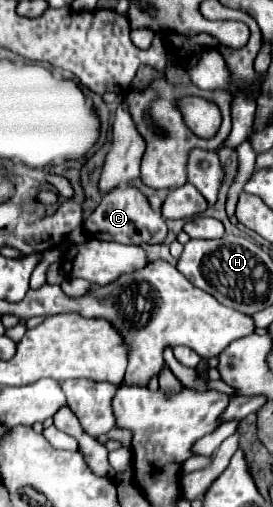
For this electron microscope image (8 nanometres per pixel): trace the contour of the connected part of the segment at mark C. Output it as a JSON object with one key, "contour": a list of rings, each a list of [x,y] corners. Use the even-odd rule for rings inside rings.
{"contour":[[[121,185],[109,193],[105,193],[103,201],[87,217],[83,227],[85,227],[85,233],[93,239],[117,241],[117,243],[125,243],[125,245],[129,245],[129,243],[131,245],[159,245],[167,237],[165,219],[149,207],[147,199],[135,187],[129,187],[129,185]]]}

